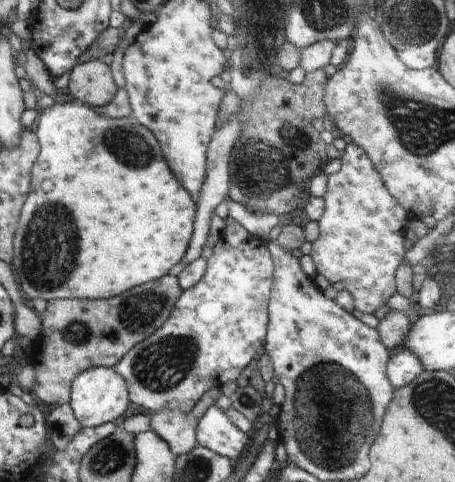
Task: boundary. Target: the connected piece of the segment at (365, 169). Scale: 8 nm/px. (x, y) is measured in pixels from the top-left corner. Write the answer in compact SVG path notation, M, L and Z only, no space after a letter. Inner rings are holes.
M354 143L347 144L341 156L341 170L328 176L327 193L324 196L325 211L319 225L319 238L312 243L313 250L309 254L315 263L317 274L324 276L330 283L345 285L346 292L353 298L354 309L363 314L374 315L380 307L387 305L395 294L395 270L405 254L405 208L401 208L398 200L387 192L384 180L378 174L373 160L362 147Z

